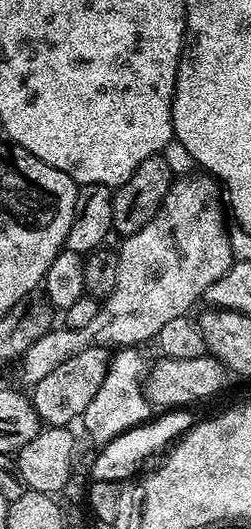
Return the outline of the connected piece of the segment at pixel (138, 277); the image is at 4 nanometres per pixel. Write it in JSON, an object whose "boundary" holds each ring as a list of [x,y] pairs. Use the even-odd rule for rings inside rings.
{"boundary":[[[179,176],[154,218],[121,242],[122,249],[117,250],[120,275],[116,291],[99,304],[92,323],[79,329],[49,329],[32,343],[32,347],[28,347],[28,351],[24,351],[16,368],[26,387],[40,383],[40,379],[60,367],[60,363],[72,359],[72,355],[80,355],[80,351],[93,345],[142,347],[145,341],[153,342],[160,327],[165,327],[171,319],[187,316],[194,300],[204,298],[208,287],[229,271],[235,259],[230,233],[222,218],[224,205],[218,202],[219,186],[213,176],[194,176]]]}

